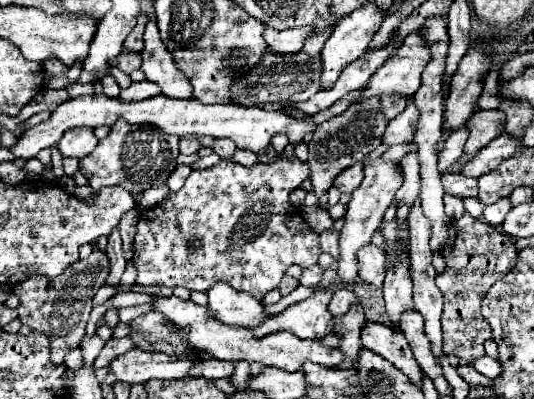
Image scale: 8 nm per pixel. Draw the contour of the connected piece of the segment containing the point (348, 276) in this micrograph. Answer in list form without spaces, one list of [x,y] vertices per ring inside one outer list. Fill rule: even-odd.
[[[375,159],[363,165],[363,181],[353,191],[353,197],[347,205],[347,215],[345,215],[345,225],[341,229],[341,239],[339,239],[339,277],[343,281],[355,281],[357,279],[357,249],[367,245],[371,241],[371,235],[379,229],[383,215],[387,207],[393,201],[393,195],[401,187],[401,171],[397,171],[397,161],[385,161],[385,159]]]

